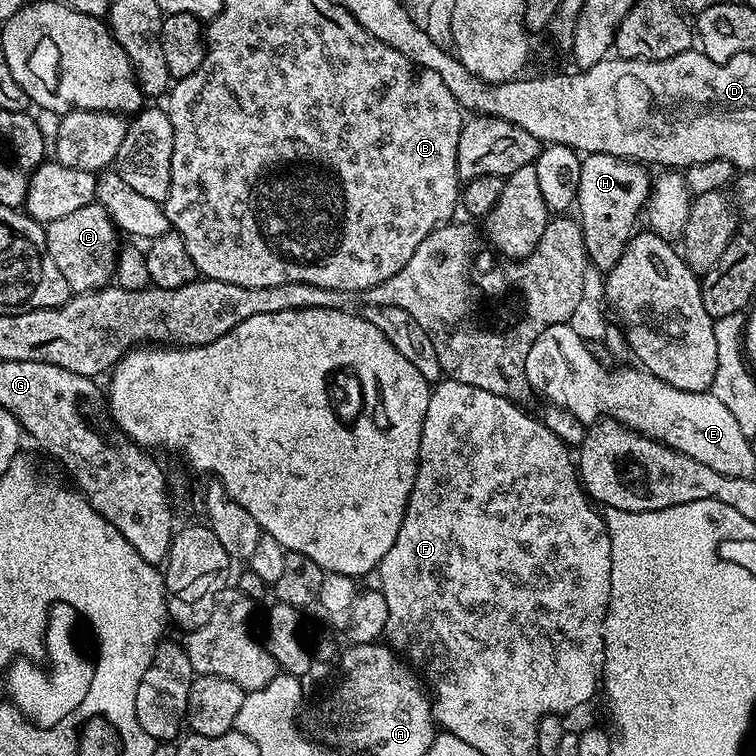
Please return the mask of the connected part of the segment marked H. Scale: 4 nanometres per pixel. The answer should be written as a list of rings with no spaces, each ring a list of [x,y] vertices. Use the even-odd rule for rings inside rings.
[[[597,152],[581,159],[575,207],[580,208],[578,223],[584,235],[584,252],[588,255],[588,263],[601,274],[607,274],[618,258],[622,258],[624,247],[634,235],[632,226],[636,216],[638,220],[644,205],[648,203],[650,176],[643,170],[639,163]]]

